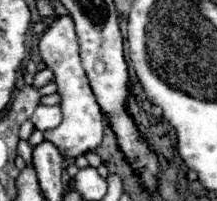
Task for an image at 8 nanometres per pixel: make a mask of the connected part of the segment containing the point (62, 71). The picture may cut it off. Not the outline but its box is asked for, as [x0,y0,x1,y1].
[39,17,103,159]

